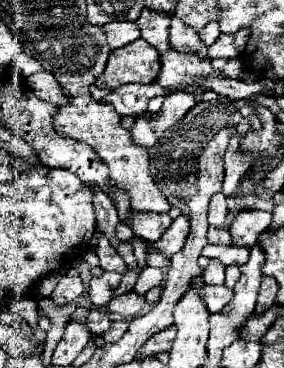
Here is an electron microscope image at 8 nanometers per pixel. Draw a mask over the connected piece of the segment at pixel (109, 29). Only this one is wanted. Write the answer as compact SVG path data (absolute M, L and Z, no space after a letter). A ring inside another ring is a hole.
M112 21L112 23L106 23L102 25L106 37L108 37L108 45L110 49L118 49L118 47L124 47L132 41L136 41L140 37L140 29L136 23L130 23L130 21Z

